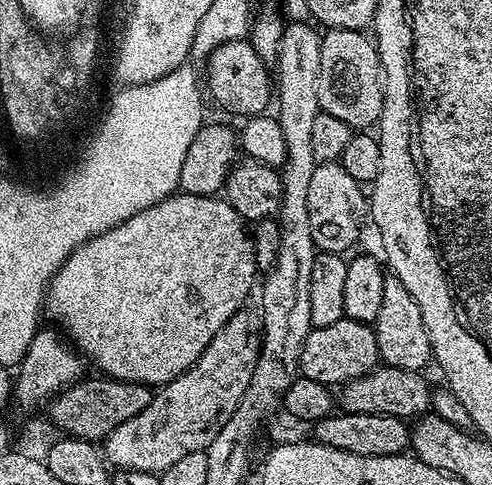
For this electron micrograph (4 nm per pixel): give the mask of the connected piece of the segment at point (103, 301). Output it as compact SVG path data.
M175 192L169 198L152 204L152 208L144 208L144 212L136 212L119 226L105 230L95 238L89 238L80 244L66 258L66 263L56 273L46 288L44 310L55 327L64 331L65 337L72 343L73 349L83 359L94 361L95 371L101 372L107 378L119 378L121 382L139 382L151 388L161 388L173 378L179 378L208 348L212 336L232 320L237 310L247 305L246 297L254 286L254 274L259 273L258 265L254 262L254 243L247 223L231 207L222 196L196 196Z

